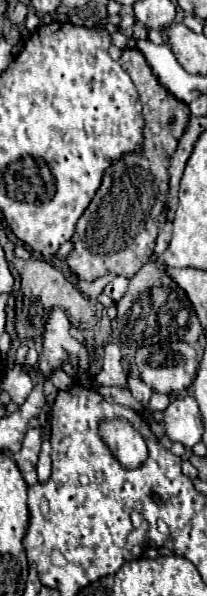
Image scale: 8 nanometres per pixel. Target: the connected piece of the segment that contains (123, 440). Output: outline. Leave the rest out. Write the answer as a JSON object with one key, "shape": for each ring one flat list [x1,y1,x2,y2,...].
{"shape":[[124,420,102,422,100,436,110,446,110,450,120,460,120,464,126,468,140,466,148,456,144,438,132,428,132,424]]}

